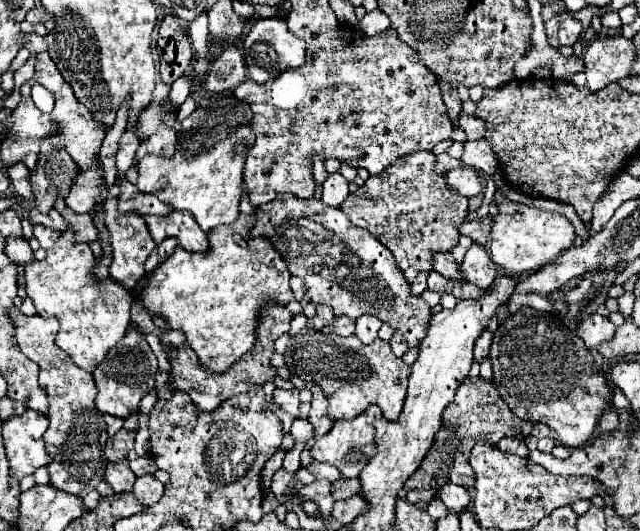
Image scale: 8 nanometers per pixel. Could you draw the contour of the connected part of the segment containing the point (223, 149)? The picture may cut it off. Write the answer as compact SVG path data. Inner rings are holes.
M223 96L221 100L213 100L209 108L197 108L189 118L183 120L183 132L177 136L177 150L171 158L163 160L159 156L145 156L139 164L139 180L137 190L143 190L143 194L155 194L161 202L171 206L173 210L187 210L195 214L197 224L201 230L209 232L211 228L219 224L233 224L239 216L239 200L243 194L243 162L245 154L235 154L233 146L237 142L249 142L249 148L255 140L251 130L251 120L247 120L249 104L243 100L237 100L235 96Z

